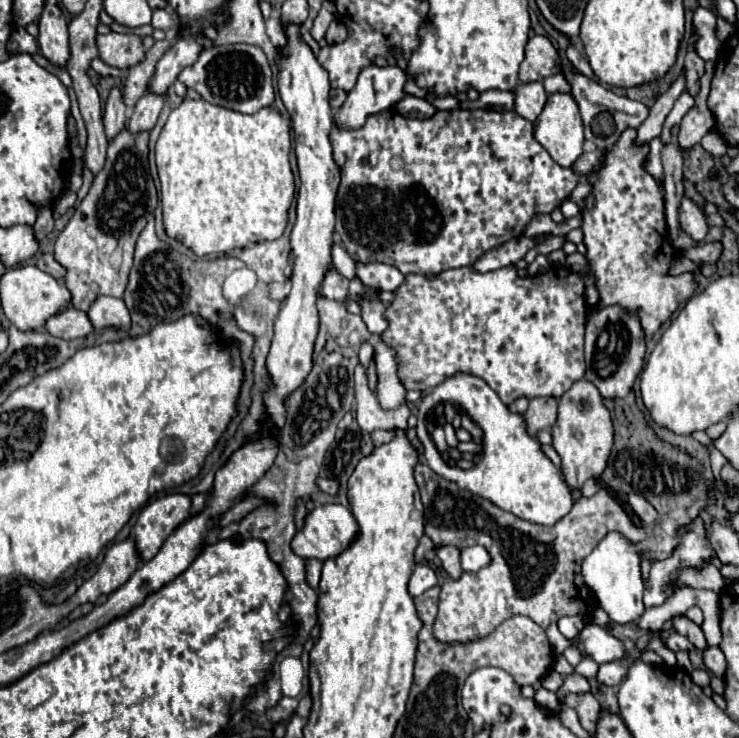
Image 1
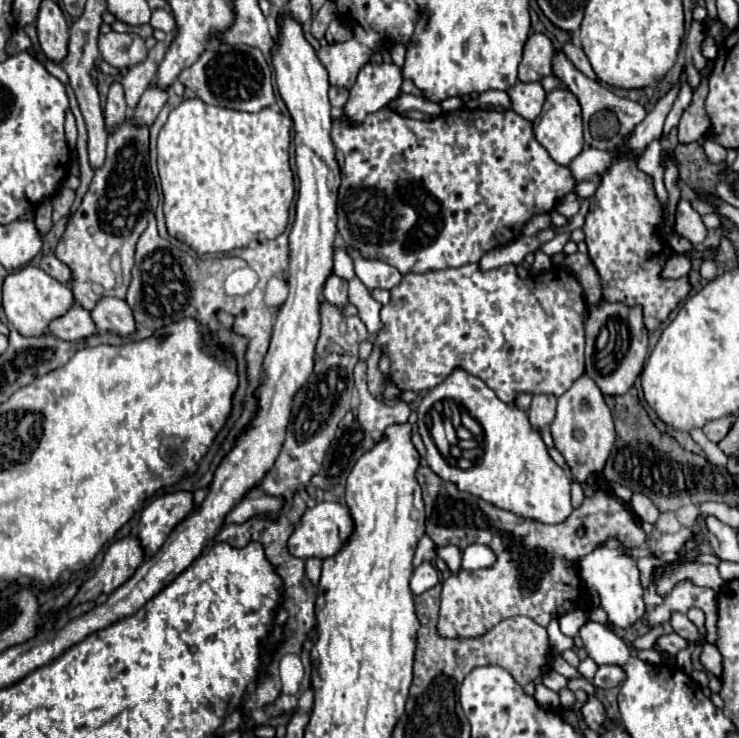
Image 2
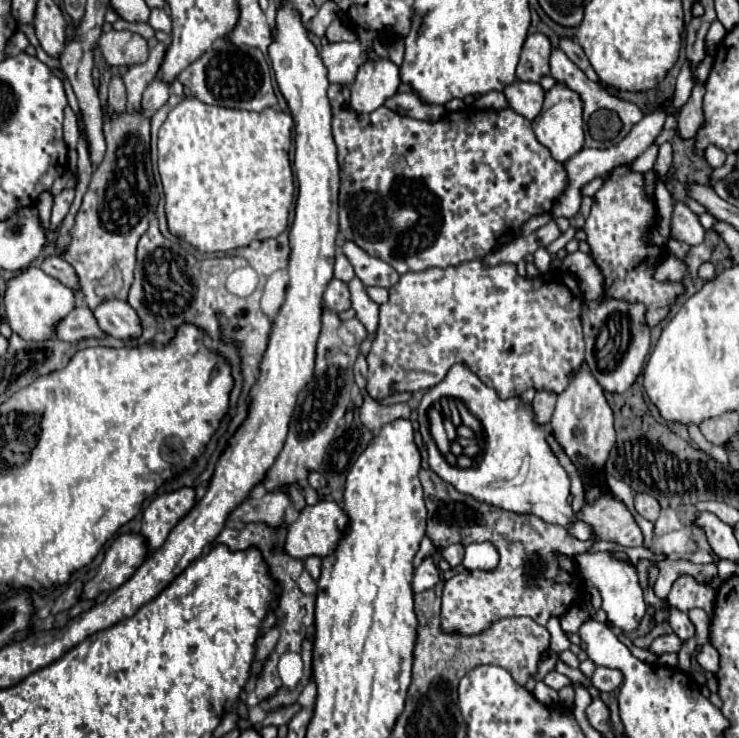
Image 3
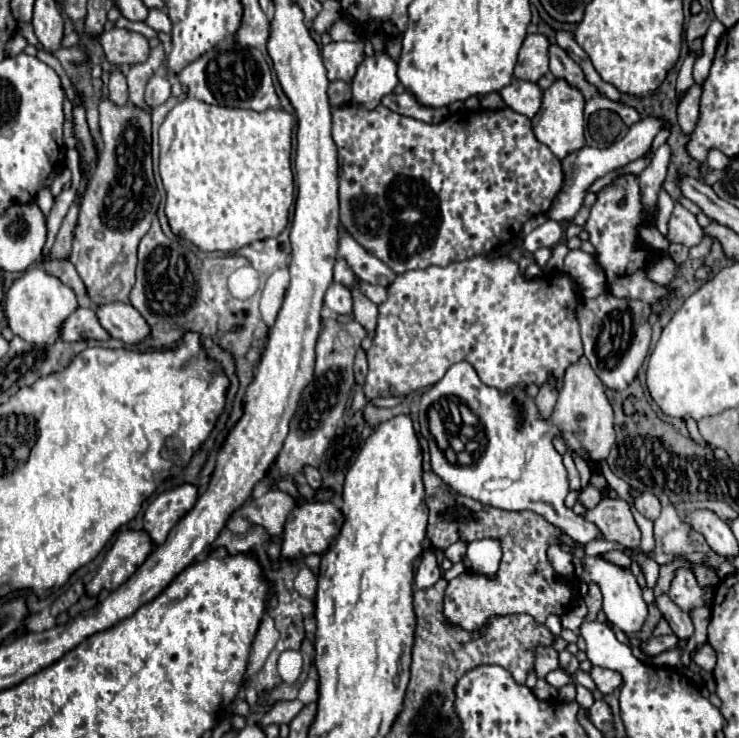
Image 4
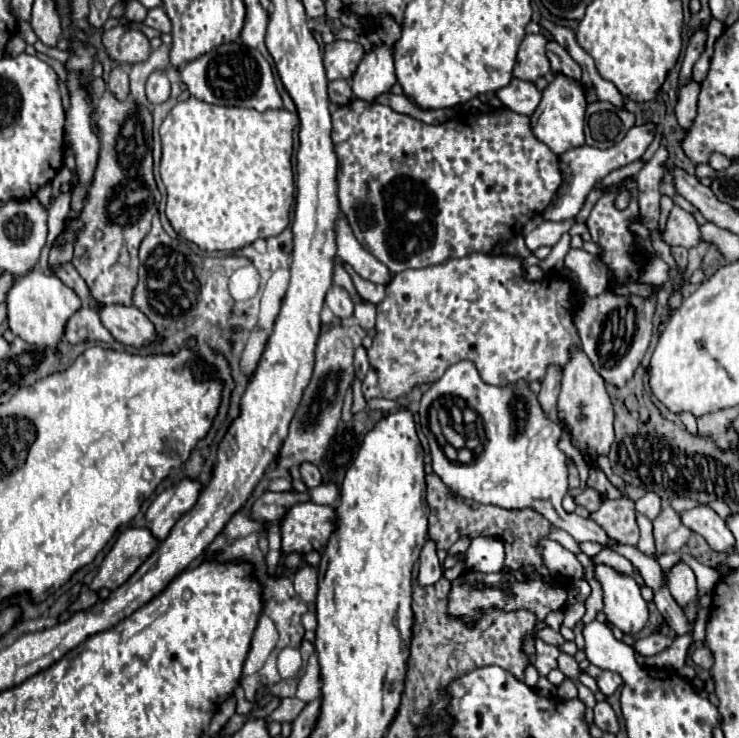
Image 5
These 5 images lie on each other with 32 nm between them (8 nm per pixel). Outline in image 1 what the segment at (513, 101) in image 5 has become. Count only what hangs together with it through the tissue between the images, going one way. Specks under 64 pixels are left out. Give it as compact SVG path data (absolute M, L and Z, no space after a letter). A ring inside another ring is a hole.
M542 82L518 84L514 88L514 110L530 122L534 122L540 116L546 100L548 100L548 94Z

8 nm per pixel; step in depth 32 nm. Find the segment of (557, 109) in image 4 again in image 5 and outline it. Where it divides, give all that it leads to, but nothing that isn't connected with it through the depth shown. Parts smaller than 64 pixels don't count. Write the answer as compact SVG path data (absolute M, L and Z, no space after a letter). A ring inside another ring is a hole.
M554 74L550 84L542 92L542 100L538 104L538 116L534 116L534 136L544 142L554 154L560 156L560 152L566 152L568 148L576 148L584 144L584 116L586 116L588 102L584 100L584 90L580 82L564 76Z

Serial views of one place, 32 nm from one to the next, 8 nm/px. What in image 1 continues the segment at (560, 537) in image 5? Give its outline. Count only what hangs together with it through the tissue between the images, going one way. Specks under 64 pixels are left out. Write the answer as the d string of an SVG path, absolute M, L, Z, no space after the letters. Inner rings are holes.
M610 532L582 562L582 576L586 586L596 594L598 606L604 608L610 620L616 624L622 624L622 626L630 624L638 620L644 612L644 604L642 604L644 582L640 572L642 556L652 558L650 552L642 554L640 546L624 540L624 536L620 536L618 532Z

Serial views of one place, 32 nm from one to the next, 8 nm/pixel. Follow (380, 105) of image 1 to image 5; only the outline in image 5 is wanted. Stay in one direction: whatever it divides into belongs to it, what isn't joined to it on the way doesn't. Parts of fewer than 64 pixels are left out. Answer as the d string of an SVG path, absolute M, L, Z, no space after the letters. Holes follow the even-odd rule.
M386 44L372 46L370 52L364 54L352 76L352 92L356 98L374 102L376 96L388 92L396 84L392 52Z

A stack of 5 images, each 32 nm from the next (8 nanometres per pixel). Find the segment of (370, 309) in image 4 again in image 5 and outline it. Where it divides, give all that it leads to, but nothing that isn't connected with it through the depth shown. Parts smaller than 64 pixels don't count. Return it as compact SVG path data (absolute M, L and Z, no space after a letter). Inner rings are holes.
M370 302L356 304L356 308L354 308L354 318L356 318L356 322L358 322L366 332L372 332L372 330L374 330L374 322L376 322L376 306L370 304Z

